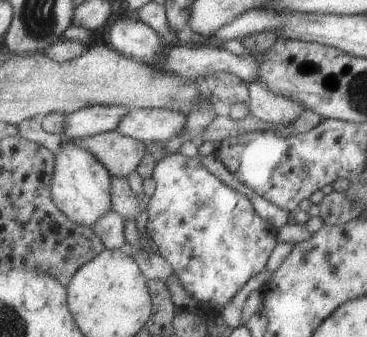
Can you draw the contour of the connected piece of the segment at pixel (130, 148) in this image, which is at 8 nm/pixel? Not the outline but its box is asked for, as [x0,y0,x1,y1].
[71,130,144,177]

